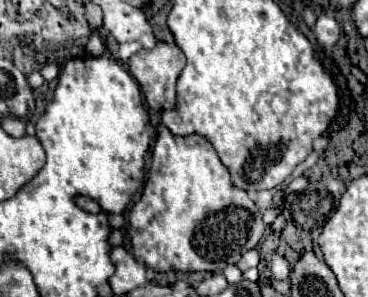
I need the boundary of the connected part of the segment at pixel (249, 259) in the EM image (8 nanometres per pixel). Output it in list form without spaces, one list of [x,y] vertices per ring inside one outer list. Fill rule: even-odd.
[[[253,248],[253,250],[245,252],[245,254],[241,256],[241,260],[237,262],[239,270],[247,270],[247,268],[251,268],[251,266],[257,266],[257,264],[259,264],[259,252],[257,252],[257,248]]]

